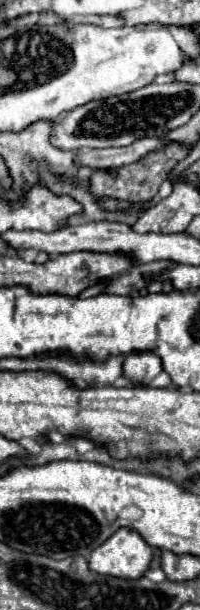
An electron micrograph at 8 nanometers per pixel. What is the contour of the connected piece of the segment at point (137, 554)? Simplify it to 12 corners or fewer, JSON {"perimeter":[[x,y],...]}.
{"perimeter":[[117,529],[93,549],[89,569],[139,579],[151,547],[133,529]]}

